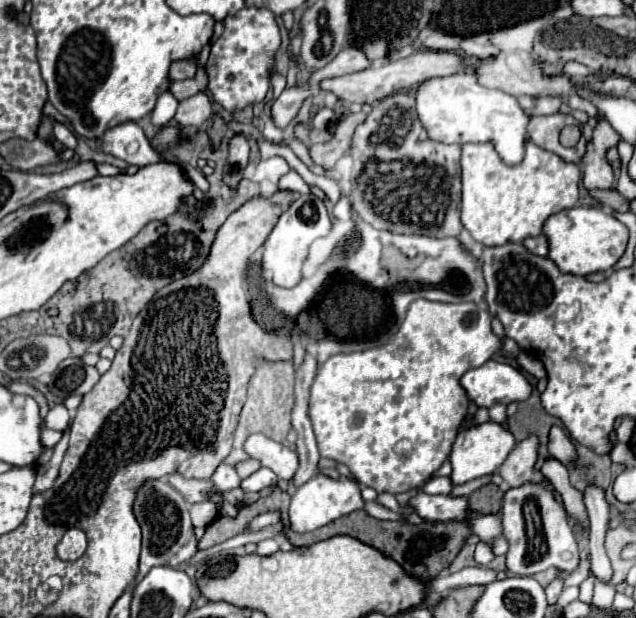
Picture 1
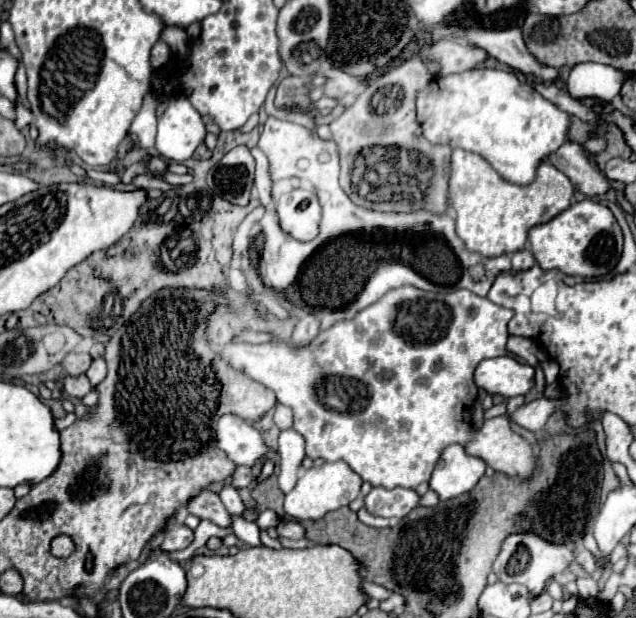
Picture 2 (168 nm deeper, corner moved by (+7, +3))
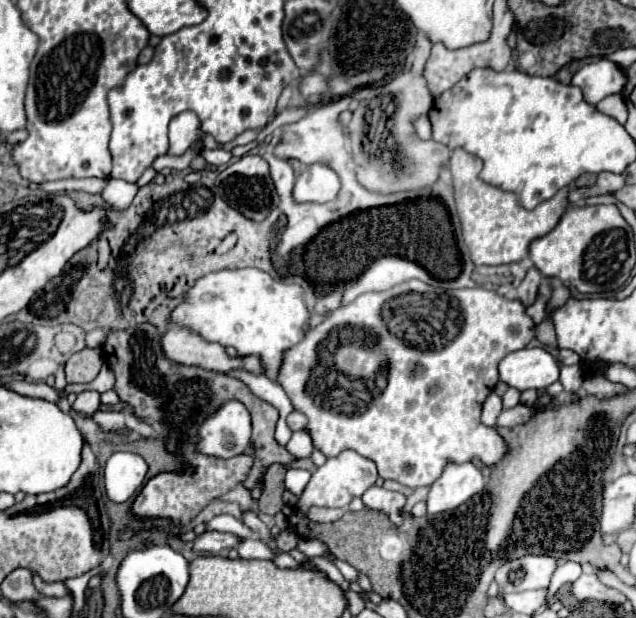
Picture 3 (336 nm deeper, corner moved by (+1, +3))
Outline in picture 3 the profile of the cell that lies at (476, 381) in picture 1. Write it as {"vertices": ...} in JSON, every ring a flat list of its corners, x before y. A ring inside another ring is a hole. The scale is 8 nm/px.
{"vertices":[[525,347,499,363,499,377,519,391,545,389,559,379,559,369,561,365,545,347]]}

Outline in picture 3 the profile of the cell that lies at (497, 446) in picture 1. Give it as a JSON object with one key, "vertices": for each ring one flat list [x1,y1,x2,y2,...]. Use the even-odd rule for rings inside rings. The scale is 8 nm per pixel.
{"vertices":[[449,463,443,475,431,485,427,497,427,513,435,515,441,511,457,509,461,503,477,495,485,487,485,479,481,469,473,463]]}

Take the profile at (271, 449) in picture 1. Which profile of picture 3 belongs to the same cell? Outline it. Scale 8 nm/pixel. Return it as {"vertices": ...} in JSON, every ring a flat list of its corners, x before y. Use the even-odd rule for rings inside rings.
{"vertices":[[241,401,223,403,197,431,197,451,229,459,241,455,251,443,251,417]]}

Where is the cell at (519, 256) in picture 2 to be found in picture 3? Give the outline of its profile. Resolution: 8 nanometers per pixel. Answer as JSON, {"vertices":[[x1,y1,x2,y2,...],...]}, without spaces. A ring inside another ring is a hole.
{"vertices":[[533,267,527,271,527,277,521,281,519,289,517,289,517,299,529,307,535,303,537,299,537,293,539,293,539,285,541,285,541,273]]}

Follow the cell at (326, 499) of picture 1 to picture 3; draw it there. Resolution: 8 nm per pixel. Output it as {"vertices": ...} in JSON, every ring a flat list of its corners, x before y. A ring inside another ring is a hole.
{"vertices":[[345,449,337,457,327,459,325,465,321,465,313,473,309,485,305,487,303,495,299,497,299,501,295,505,295,511,297,511,297,515,307,515,309,507,313,507,313,505,317,505,317,507,347,507,353,497,361,497,371,485,375,485,377,477,379,477,377,465,371,459,357,455,357,451,353,451,353,449]]}

